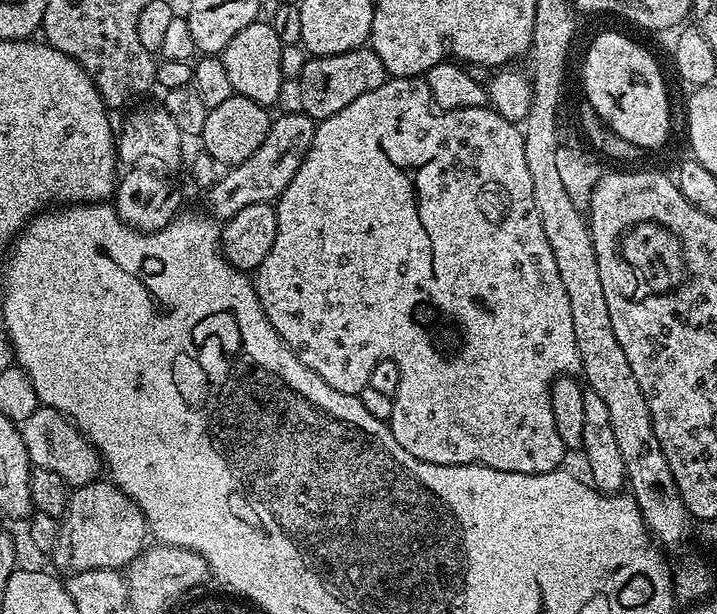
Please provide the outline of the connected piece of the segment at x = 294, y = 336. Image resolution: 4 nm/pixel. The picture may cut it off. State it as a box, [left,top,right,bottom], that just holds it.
[254,76,574,474]

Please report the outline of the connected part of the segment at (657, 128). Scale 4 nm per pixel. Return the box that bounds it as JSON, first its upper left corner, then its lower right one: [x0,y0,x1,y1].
[584,32,672,150]

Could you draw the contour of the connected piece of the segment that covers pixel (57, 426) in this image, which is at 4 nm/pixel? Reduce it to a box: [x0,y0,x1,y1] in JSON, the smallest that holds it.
[21,406,101,489]

